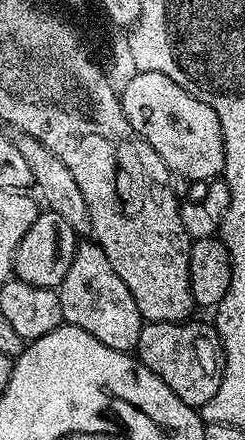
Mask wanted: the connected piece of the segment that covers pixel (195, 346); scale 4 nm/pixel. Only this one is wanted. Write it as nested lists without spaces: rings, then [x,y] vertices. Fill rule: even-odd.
[[[193,321],[145,322],[137,331],[135,354],[171,392],[175,392],[175,396],[179,396],[179,400],[183,400],[183,404],[200,408],[219,392],[225,371],[225,349],[216,325]]]

